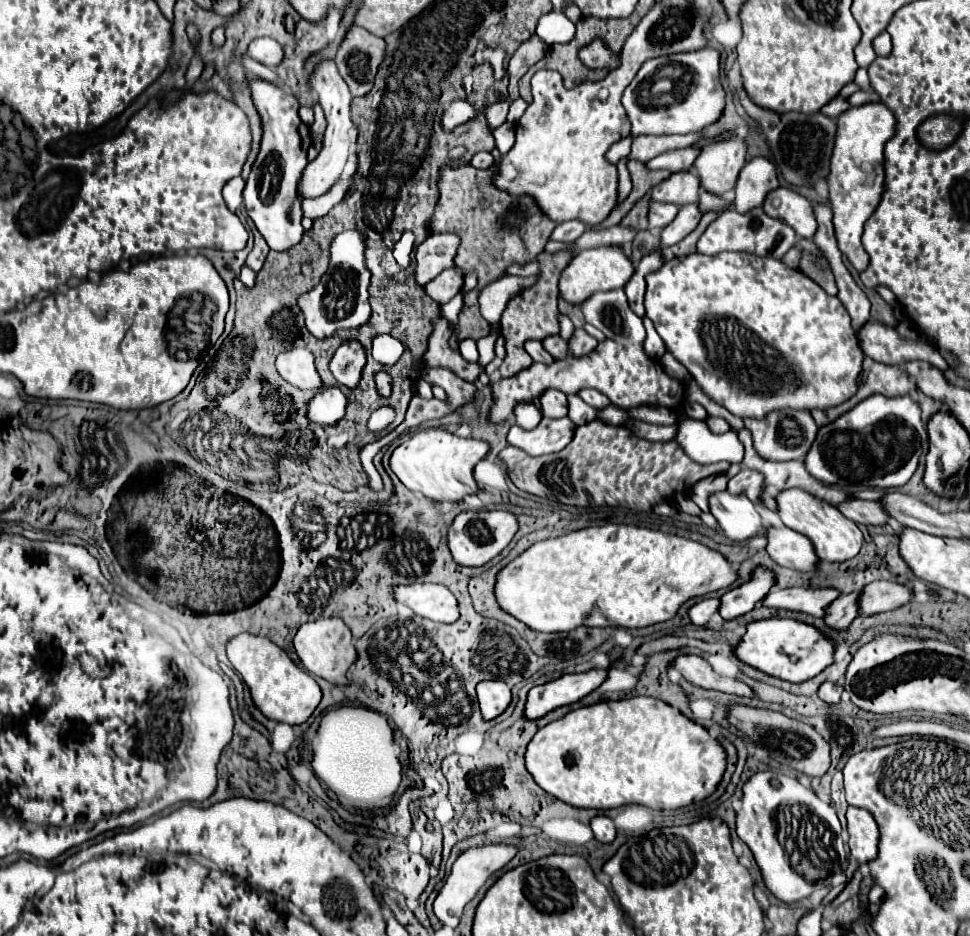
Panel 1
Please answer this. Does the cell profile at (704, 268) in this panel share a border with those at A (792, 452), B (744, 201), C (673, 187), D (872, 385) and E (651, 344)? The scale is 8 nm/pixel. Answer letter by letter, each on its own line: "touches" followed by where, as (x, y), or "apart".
A: touches (777, 410)
B: apart
C: apart
D: touches (850, 396)
E: touches (656, 331)

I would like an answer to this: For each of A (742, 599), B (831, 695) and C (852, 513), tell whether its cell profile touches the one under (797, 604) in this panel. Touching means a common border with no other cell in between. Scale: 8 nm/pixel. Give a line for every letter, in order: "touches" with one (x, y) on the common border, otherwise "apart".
A: touches (766, 594)
B: apart
C: apart

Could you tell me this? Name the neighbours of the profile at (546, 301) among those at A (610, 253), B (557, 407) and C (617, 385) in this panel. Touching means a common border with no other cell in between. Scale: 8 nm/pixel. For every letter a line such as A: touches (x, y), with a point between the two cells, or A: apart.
A: touches (559, 277)
B: apart
C: touches (577, 356)

